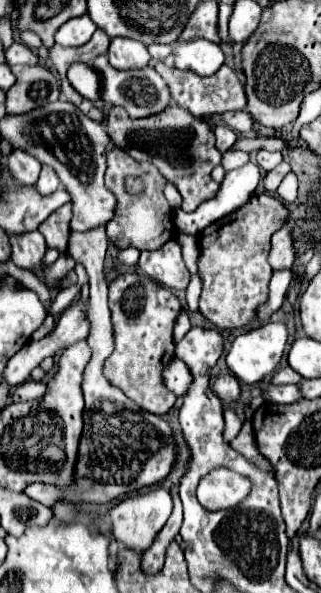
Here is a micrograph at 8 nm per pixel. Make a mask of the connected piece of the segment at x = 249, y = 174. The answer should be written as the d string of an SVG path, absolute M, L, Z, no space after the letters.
M247 163L239 169L227 171L217 195L205 203L201 203L193 213L185 213L181 209L175 211L173 223L177 231L199 235L209 223L227 217L231 211L243 207L259 185L261 173L255 163Z

